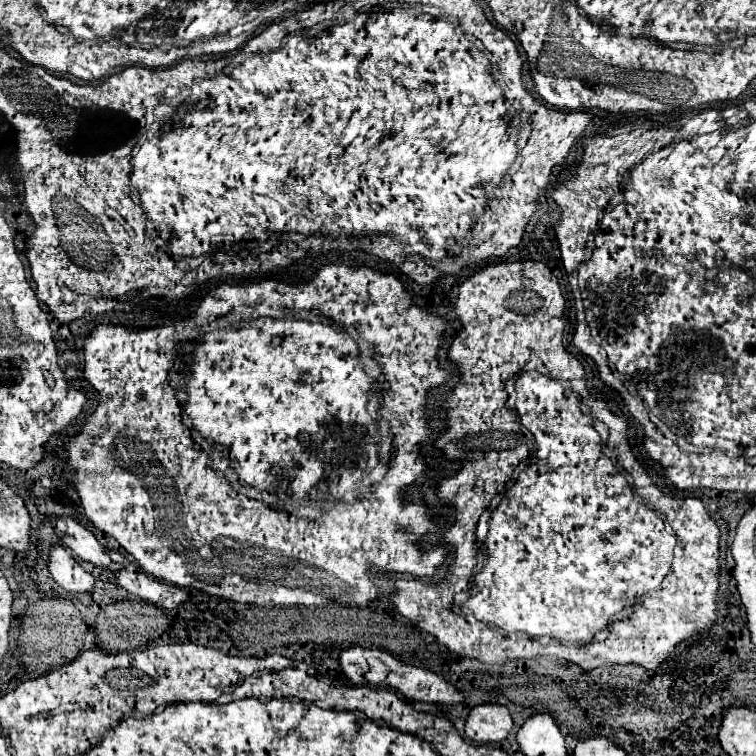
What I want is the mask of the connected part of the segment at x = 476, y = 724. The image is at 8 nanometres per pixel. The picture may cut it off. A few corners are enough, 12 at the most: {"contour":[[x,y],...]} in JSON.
{"contour":[[503,705],[469,711],[465,735],[501,743],[513,729]]}

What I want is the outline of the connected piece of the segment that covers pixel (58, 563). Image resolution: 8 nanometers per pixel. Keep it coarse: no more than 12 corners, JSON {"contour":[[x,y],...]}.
{"contour":[[61,545],[49,555],[55,583],[71,593],[91,593],[95,577]]}

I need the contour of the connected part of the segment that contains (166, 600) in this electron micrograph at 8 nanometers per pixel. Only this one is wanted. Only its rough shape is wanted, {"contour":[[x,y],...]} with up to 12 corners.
{"contour":[[127,561],[119,585],[161,609],[189,601],[185,589],[151,577]]}

